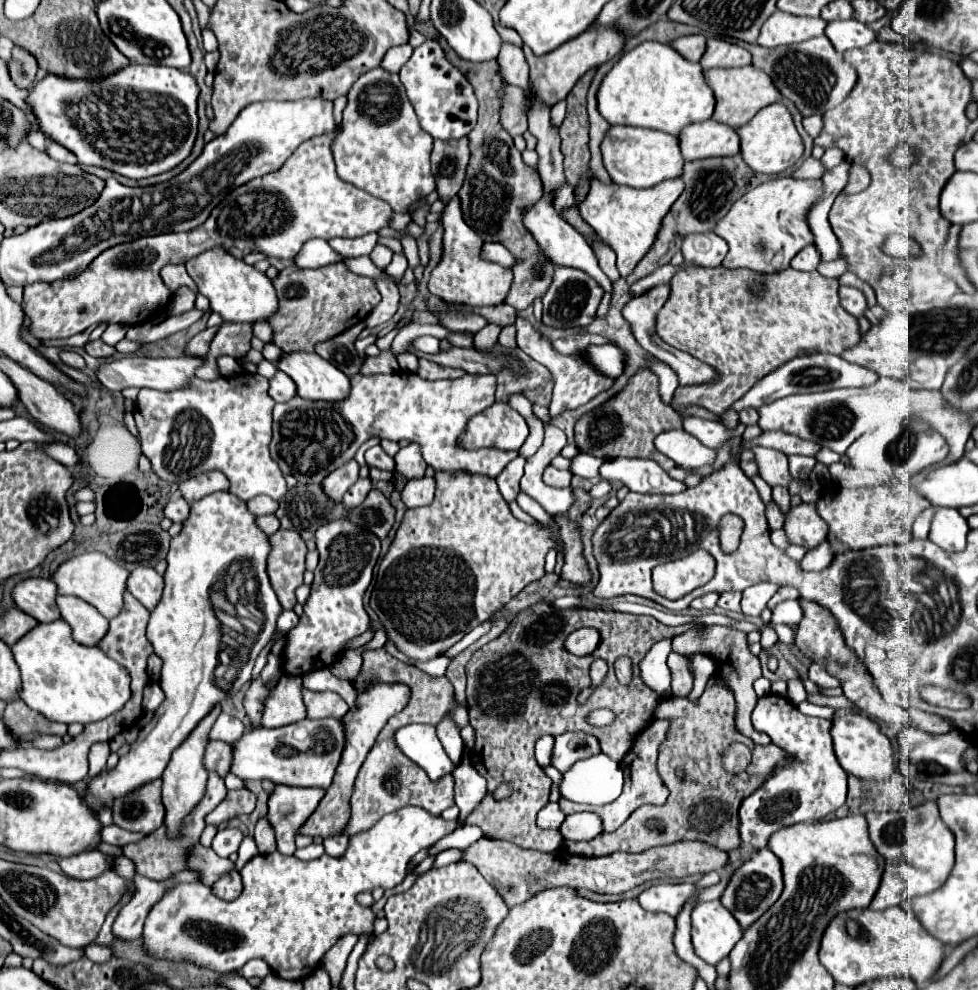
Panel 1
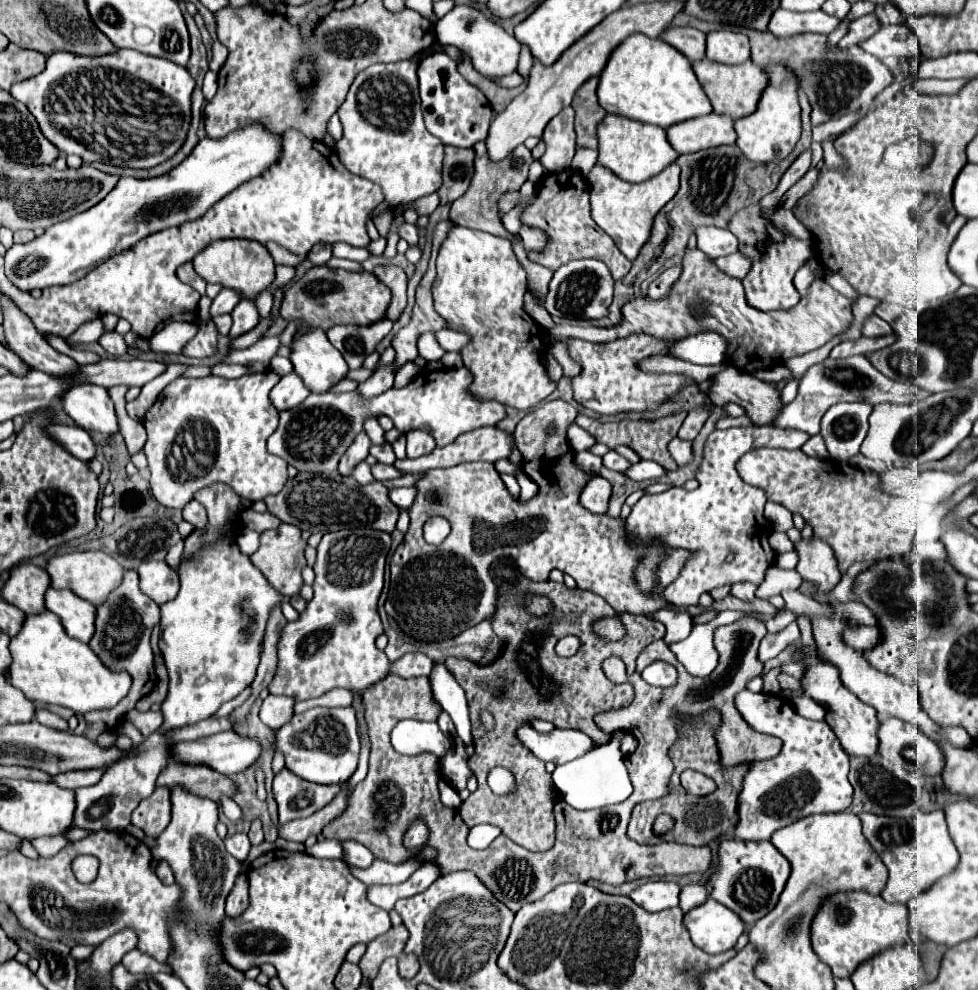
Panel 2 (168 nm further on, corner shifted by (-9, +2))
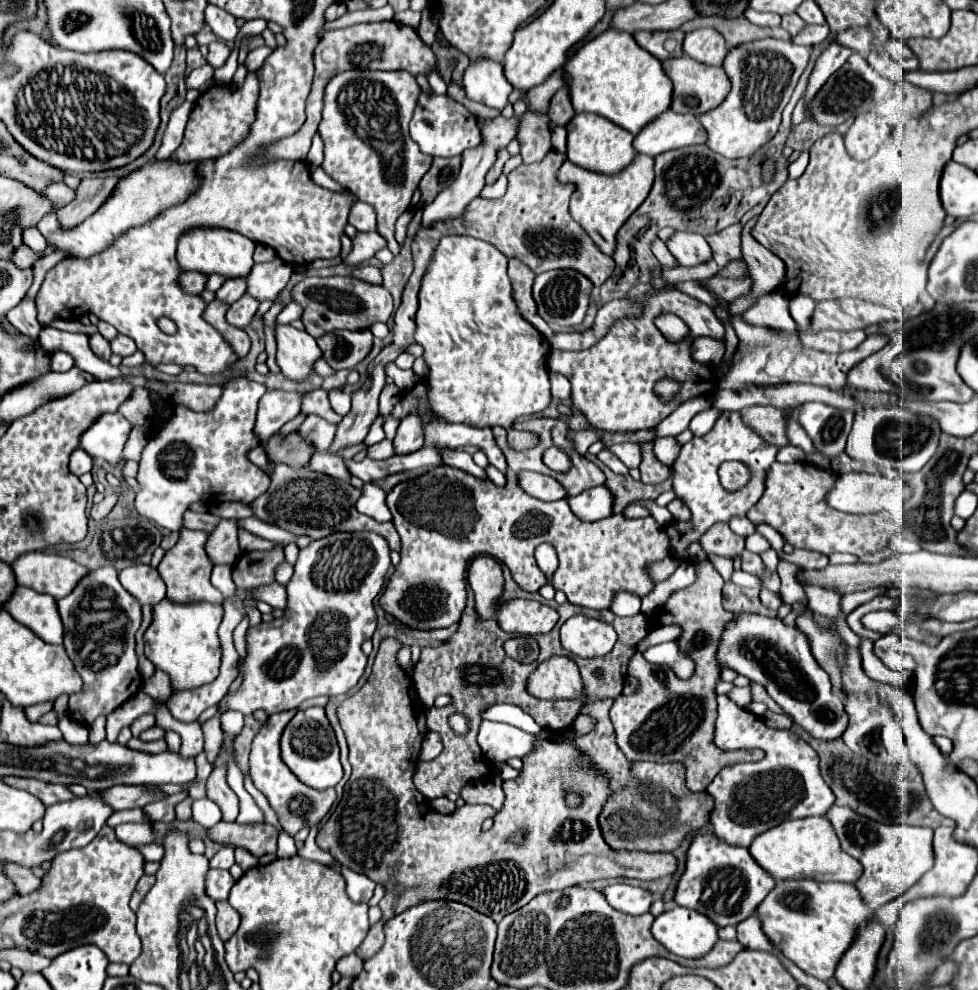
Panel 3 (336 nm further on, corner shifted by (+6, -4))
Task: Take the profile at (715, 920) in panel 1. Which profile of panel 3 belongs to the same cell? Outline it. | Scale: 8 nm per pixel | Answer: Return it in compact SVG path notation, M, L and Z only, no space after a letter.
M681 906L657 916L651 934L669 952L683 958L701 958L719 940L717 926L709 918Z

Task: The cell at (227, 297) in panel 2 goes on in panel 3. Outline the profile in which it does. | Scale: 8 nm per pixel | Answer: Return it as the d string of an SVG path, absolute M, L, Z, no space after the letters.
M229 278L219 290L217 290L217 298L227 302L227 304L233 304L237 302L247 290L247 278Z

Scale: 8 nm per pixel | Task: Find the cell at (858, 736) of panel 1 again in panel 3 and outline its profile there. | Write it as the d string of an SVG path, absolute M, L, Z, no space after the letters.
M749 612L735 614L733 620L723 626L717 648L717 666L731 668L751 682L761 684L783 712L815 738L839 738L845 732L845 726L849 726L841 698L831 692L827 672L811 654L809 638L797 626L787 626L781 618Z

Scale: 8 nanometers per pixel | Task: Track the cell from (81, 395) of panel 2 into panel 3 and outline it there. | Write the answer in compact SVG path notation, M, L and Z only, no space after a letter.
M103 414L83 436L81 448L95 460L119 464L123 460L123 446L129 438L131 424L121 414Z

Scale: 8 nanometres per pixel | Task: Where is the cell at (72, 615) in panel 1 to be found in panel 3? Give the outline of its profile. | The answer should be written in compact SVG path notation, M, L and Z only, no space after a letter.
M15 586L11 598L3 604L17 622L33 630L49 644L63 644L63 626L57 604L49 594L37 594L25 586Z

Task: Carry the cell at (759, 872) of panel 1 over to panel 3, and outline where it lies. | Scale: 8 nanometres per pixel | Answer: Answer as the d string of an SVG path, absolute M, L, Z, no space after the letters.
M695 834L687 850L685 872L675 888L675 904L705 914L717 926L735 926L753 916L755 906L759 906L761 898L769 894L775 880L761 870L747 852L747 848L725 844L715 834Z

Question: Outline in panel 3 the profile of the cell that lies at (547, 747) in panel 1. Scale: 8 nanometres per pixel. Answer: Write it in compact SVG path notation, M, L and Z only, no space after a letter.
M491 704L481 715L484 720L499 720L499 722L513 724L513 726L521 728L527 734L539 734L541 732L541 726L527 712L523 712L519 706Z

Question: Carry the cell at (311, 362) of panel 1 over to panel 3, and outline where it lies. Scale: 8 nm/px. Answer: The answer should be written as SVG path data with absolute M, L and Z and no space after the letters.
M289 324L275 326L277 340L277 366L281 372L297 382L303 382L313 372L313 362L321 356L321 350L311 334L297 330Z

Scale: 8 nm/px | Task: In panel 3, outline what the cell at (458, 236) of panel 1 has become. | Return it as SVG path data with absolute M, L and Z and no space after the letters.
M457 234L439 240L419 292L415 342L423 346L429 368L431 412L445 422L511 428L517 418L551 404L547 368L551 346L521 316L511 294L507 258L489 242Z

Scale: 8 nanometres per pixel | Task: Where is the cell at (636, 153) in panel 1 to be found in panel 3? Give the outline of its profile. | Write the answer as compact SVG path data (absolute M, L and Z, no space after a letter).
M581 112L565 126L565 130L567 130L567 160L581 168L601 174L617 174L625 166L629 166L629 162L637 156L637 152L633 152L633 134L597 114Z

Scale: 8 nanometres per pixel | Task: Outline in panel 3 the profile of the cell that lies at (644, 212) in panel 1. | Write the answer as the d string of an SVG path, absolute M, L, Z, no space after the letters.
M637 154L637 158L633 158L633 162L627 168L611 176L589 172L571 162L565 162L557 172L557 180L561 184L575 186L571 196L571 216L577 220L577 224L583 226L585 232L589 232L591 240L607 256L611 256L615 250L615 234L621 228L621 224L625 224L629 214L633 214L637 206L641 206L641 202L647 198L653 186L653 178L655 178L653 158L645 154Z

